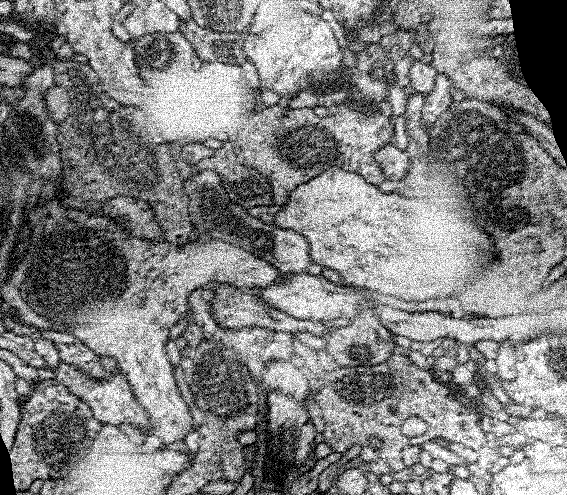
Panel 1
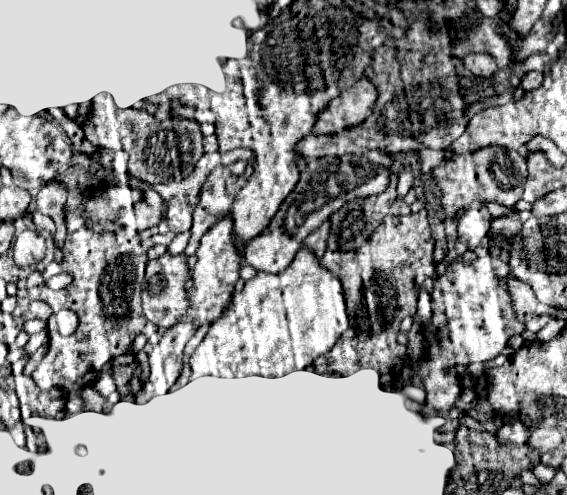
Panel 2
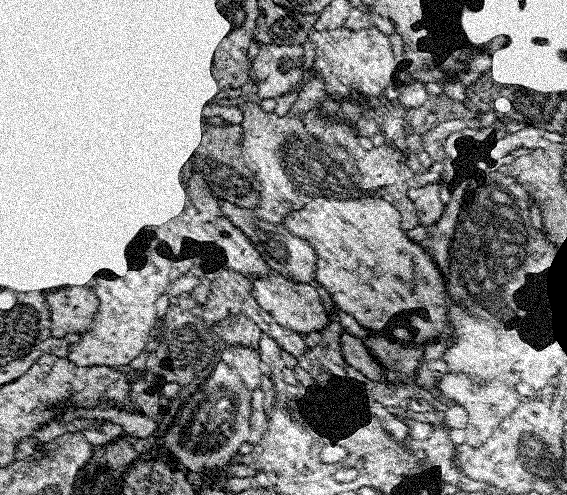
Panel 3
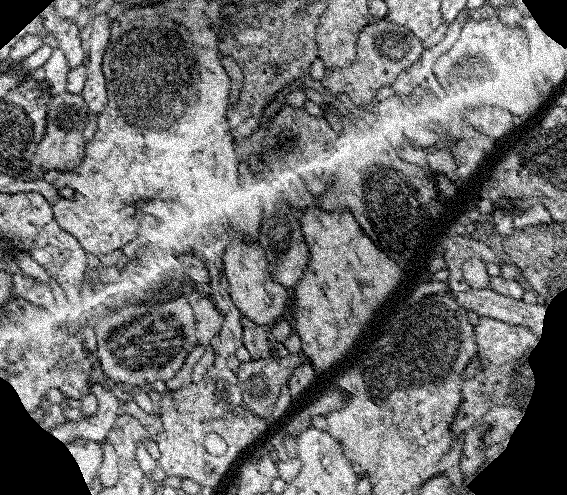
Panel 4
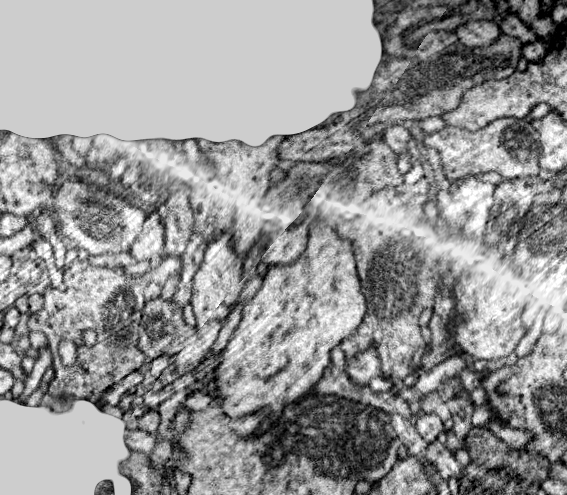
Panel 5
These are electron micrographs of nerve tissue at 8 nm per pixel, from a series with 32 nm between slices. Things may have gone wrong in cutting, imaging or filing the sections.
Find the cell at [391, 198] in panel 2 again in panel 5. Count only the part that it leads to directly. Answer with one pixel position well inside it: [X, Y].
[345, 187]

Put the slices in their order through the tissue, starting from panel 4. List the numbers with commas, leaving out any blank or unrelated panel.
4, 3, 5, 1, 2

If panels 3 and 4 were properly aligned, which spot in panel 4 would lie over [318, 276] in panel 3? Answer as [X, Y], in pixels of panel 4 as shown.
[297, 286]

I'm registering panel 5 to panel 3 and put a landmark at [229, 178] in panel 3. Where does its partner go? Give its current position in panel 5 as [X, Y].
[344, 182]

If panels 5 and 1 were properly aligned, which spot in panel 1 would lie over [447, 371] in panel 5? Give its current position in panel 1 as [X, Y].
[361, 75]

